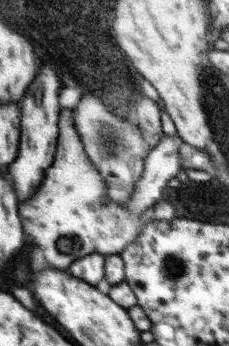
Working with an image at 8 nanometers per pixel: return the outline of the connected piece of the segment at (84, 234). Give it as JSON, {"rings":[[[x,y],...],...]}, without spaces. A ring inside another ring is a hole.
{"rings":[[[62,109],[58,119],[58,151],[54,165],[45,171],[41,183],[42,193],[37,189],[34,201],[21,204],[22,217],[26,217],[26,233],[38,249],[44,251],[44,259],[49,267],[68,271],[75,260],[90,254],[115,255],[123,252],[137,239],[145,223],[156,220],[153,207],[135,215],[124,211],[120,205],[111,200],[107,194],[107,181],[86,153],[82,137],[75,128],[72,110]]]}

